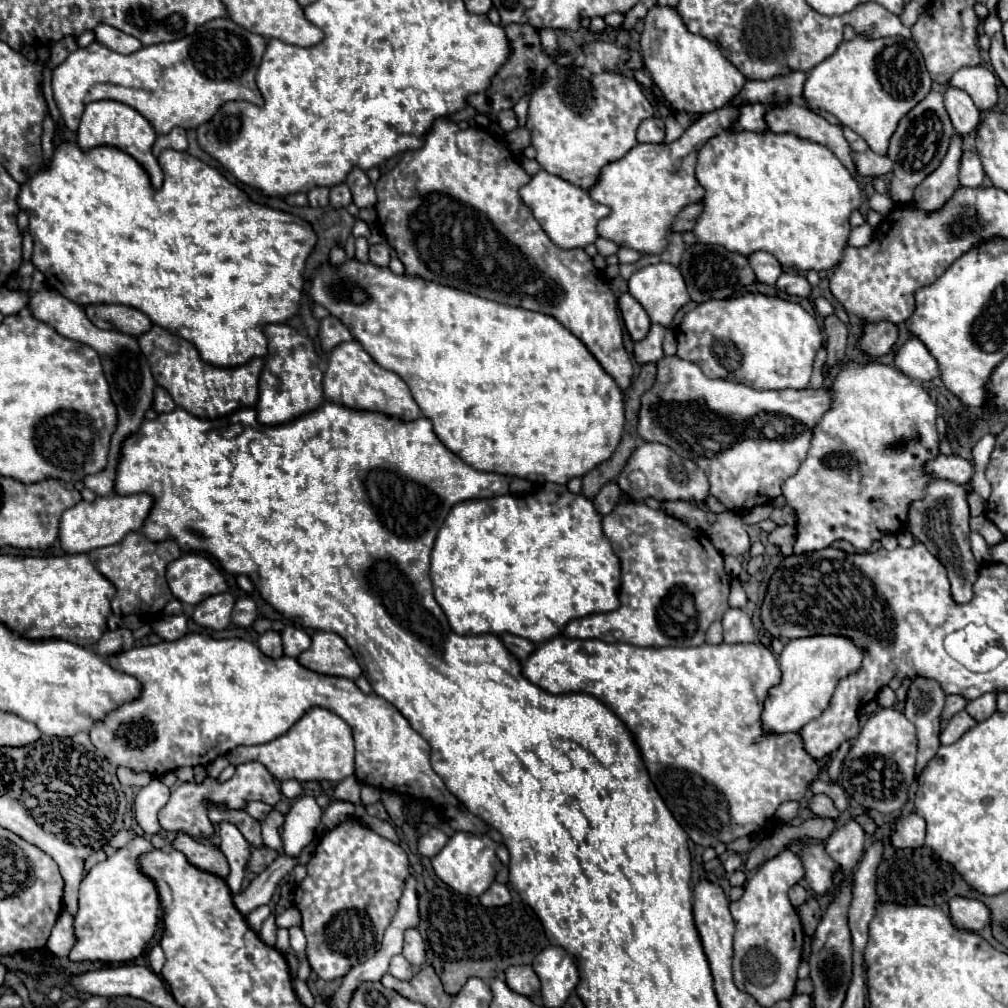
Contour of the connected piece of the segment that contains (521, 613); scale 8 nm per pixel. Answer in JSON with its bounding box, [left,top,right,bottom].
[431,484,619,644]

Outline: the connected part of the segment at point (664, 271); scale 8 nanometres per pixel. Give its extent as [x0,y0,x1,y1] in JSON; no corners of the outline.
[629,262,689,326]

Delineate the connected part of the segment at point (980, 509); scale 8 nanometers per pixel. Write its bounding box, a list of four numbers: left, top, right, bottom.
[969,492,985,516]

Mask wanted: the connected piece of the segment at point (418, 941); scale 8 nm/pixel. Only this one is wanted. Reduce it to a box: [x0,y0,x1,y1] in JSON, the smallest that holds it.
[403,928,425,966]

